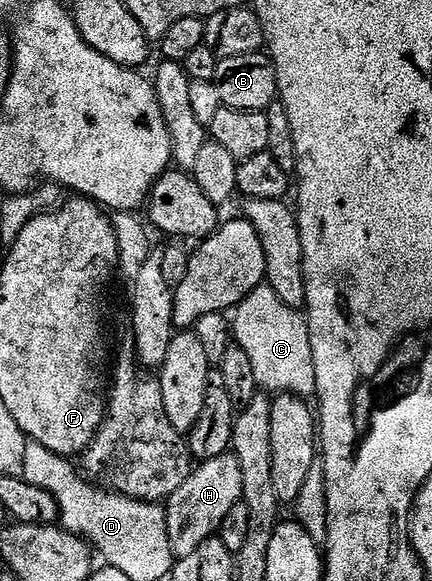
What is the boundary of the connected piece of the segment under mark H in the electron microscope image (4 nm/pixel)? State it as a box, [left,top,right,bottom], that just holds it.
[166,455,243,558]

